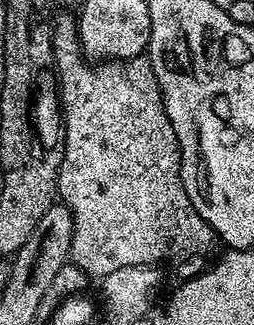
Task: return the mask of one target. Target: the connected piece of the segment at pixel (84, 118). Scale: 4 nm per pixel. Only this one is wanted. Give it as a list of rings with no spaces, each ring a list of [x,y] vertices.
[[[73,16],[62,17],[52,25],[54,43],[54,67],[58,74],[58,91],[66,146],[64,159],[58,172],[58,197],[61,204],[70,208],[74,230],[70,244],[69,260],[82,268],[83,273],[91,278],[101,279],[112,271],[120,271],[120,267],[136,267],[137,265],[157,266],[157,261],[165,257],[206,257],[220,242],[215,237],[212,227],[200,219],[196,207],[192,207],[192,199],[188,199],[188,191],[184,191],[182,182],[182,152],[176,139],[176,131],[172,131],[172,123],[168,119],[168,111],[162,102],[162,92],[158,86],[156,75],[152,71],[149,56],[133,57],[127,61],[103,61],[91,63],[82,56],[82,44],[78,42],[78,22]]]

